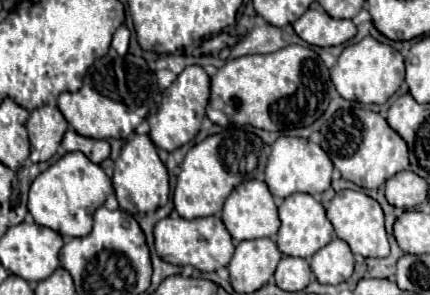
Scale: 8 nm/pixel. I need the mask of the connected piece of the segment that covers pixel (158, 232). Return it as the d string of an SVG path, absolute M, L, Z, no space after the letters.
M167 216L159 220L155 226L155 250L157 250L157 256L169 264L175 264L175 266L191 264L201 272L215 272L221 266L229 264L235 246L219 216L195 218L195 220Z

